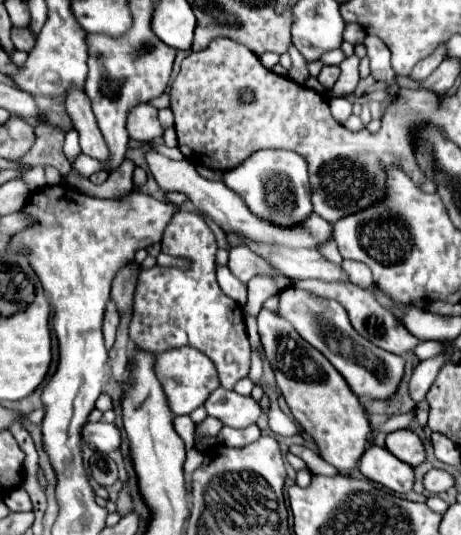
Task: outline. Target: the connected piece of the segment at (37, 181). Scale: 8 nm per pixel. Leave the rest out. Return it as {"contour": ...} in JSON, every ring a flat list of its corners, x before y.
{"contour":[[33,166,31,172,27,172,23,176,23,180,27,182,27,186,29,186,31,192,43,188,45,186,45,166]]}

